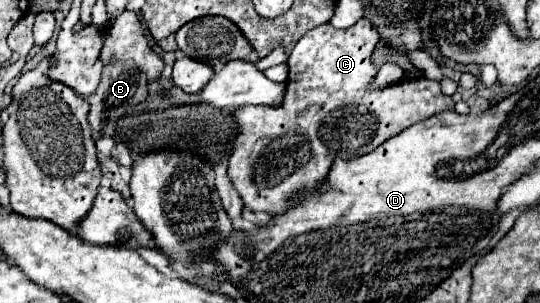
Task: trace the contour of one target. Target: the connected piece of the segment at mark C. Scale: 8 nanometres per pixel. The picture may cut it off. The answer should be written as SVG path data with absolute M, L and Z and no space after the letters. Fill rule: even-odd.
M366 18L348 30L338 30L332 24L318 26L298 40L288 57L289 74L282 106L246 106L232 112L238 134L234 140L234 154L230 156L228 174L248 210L280 214L292 206L298 192L314 192L324 182L334 158L342 156L350 160L364 156L408 126L442 110L454 110L454 102L450 96L442 94L440 82L428 78L402 80L386 88L370 90L378 74L378 68L372 62L372 52L378 42L378 32L374 32L374 26Z

